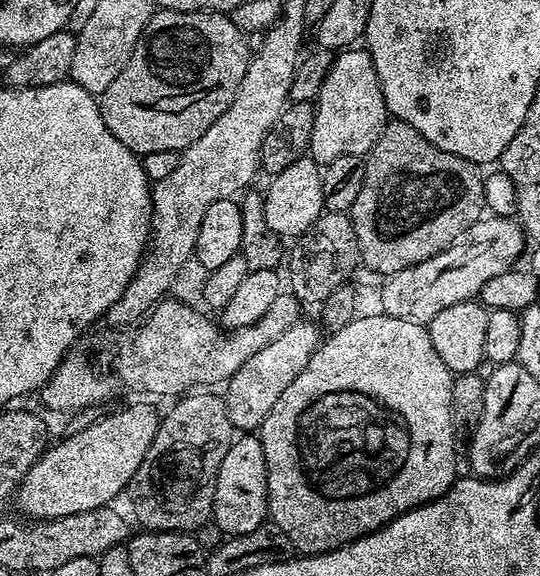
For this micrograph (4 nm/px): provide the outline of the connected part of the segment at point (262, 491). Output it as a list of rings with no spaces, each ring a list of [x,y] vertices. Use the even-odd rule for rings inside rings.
[[[241,434],[223,454],[219,474],[215,482],[212,523],[225,531],[226,537],[251,534],[260,524],[266,523],[269,514],[269,491],[265,455],[260,439],[253,434]]]

